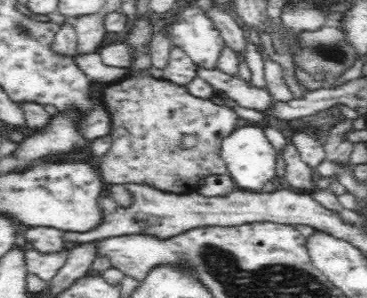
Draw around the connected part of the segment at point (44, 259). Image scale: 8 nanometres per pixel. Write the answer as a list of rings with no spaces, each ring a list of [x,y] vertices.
[[[67,245],[65,250],[57,250],[57,252],[41,252],[35,248],[24,248],[22,246],[27,272],[39,276],[41,280],[51,280],[57,274],[57,270],[65,264],[70,253],[69,247],[72,245]]]

